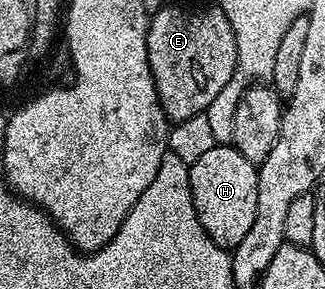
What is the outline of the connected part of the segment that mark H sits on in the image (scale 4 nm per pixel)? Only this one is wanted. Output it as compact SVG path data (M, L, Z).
M216 144L201 158L189 164L189 182L193 194L193 206L205 234L217 242L217 246L233 250L249 234L253 218L257 218L257 165L249 162L231 144Z

